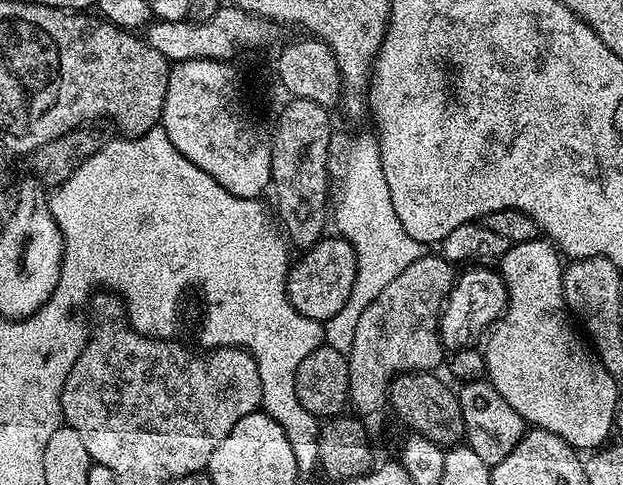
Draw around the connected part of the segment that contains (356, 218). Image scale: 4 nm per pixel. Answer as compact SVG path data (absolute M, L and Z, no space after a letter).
M333 191L330 196L334 205L335 231L349 240L356 251L356 272L350 296L338 314L325 321L325 343L339 353L347 355L354 344L355 327L362 318L363 311L370 306L378 294L402 274L408 266L414 266L422 254L422 245L398 222L398 214L394 214L394 201L390 196L339 196Z

